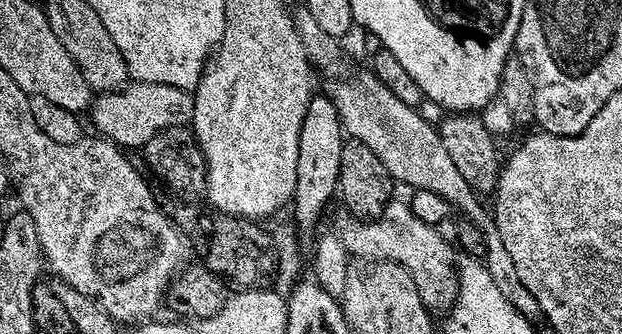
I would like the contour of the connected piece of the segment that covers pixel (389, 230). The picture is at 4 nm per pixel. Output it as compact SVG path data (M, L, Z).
M405 201L390 203L378 219L362 221L345 217L339 228L343 245L354 260L373 259L376 263L397 263L407 269L423 297L423 305L437 317L453 310L457 304L457 294L461 291L459 255L453 252L452 245L439 232L436 226L419 220Z

